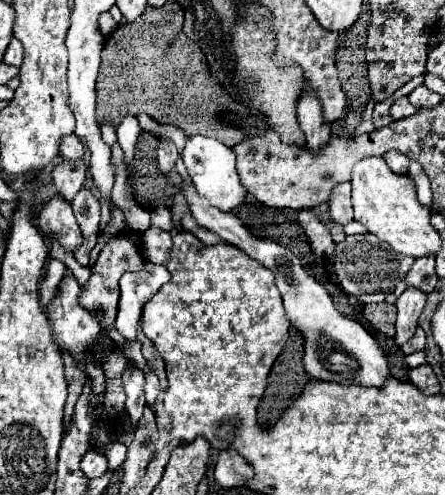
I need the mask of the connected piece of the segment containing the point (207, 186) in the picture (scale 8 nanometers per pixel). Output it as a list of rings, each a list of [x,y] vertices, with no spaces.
[[[191,135],[187,139],[183,153],[181,153],[181,159],[183,159],[187,173],[189,173],[191,181],[195,183],[197,191],[213,207],[217,207],[221,211],[233,211],[245,201],[245,189],[237,181],[237,173],[235,173],[235,155],[221,141],[211,139],[211,137],[203,137],[203,135]]]

